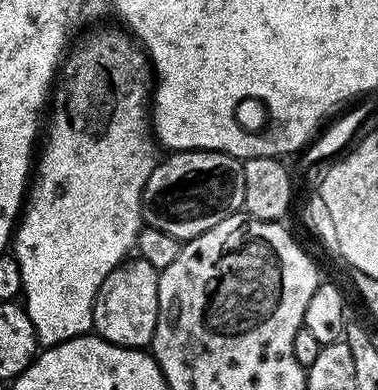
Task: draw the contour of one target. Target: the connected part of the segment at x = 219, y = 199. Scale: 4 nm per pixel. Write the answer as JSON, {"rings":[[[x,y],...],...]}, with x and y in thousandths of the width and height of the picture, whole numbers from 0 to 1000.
{"rings":[[[479,385],[442,403],[452,405],[434,415],[429,408],[413,423],[378,485],[378,564],[386,577],[426,585],[426,595],[447,595],[447,605],[460,610],[503,615],[563,585],[563,574],[585,574],[585,564],[643,538],[648,451],[635,408],[579,385]]]}

